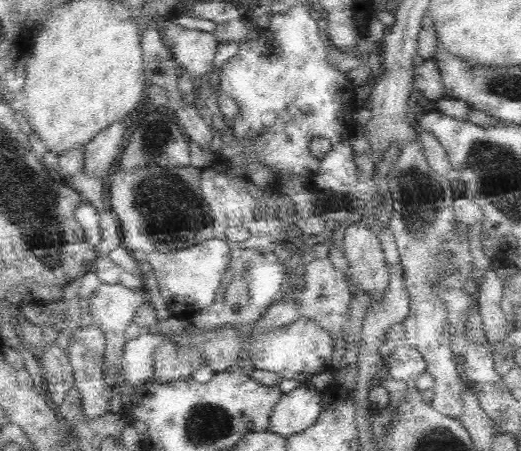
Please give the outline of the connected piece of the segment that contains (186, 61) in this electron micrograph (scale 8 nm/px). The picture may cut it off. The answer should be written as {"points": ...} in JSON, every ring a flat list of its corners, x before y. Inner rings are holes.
{"points":[[167,18,162,26,163,42,172,50,175,62,186,70,197,84,208,79,220,43,212,33,189,30]]}

